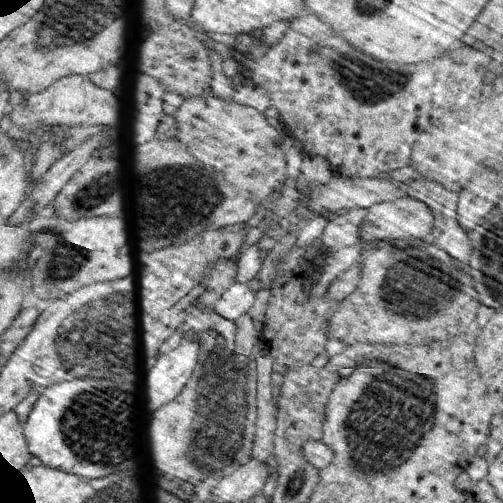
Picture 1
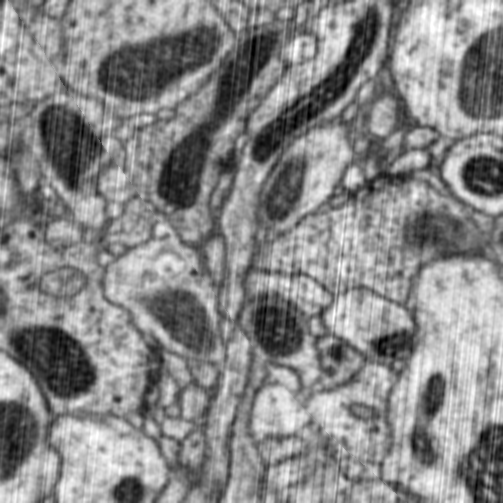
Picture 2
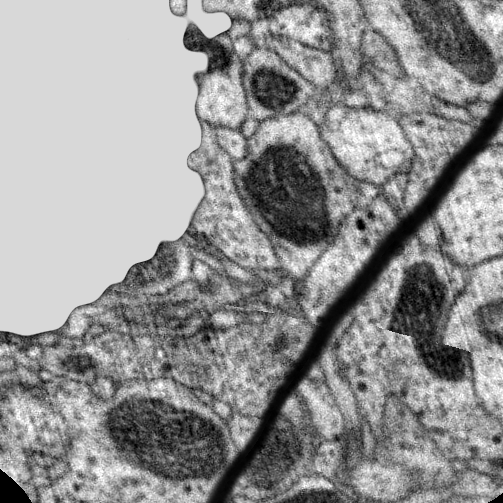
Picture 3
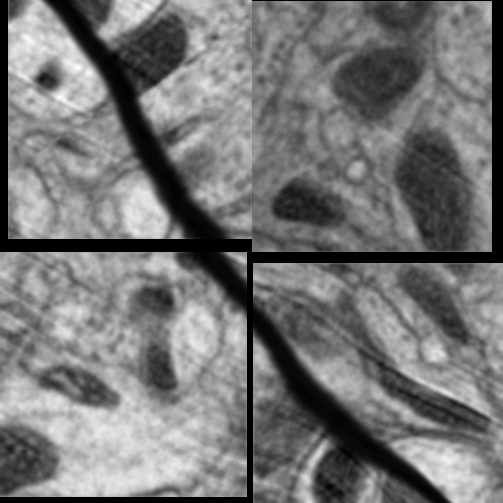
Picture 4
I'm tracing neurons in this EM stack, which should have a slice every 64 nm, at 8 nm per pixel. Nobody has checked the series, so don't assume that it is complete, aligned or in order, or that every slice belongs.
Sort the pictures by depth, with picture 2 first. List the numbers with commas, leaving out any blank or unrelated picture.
2, 4, 3, 1

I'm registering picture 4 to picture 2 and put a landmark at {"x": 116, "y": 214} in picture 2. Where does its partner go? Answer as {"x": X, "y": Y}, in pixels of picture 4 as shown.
{"x": 307, "y": 113}

